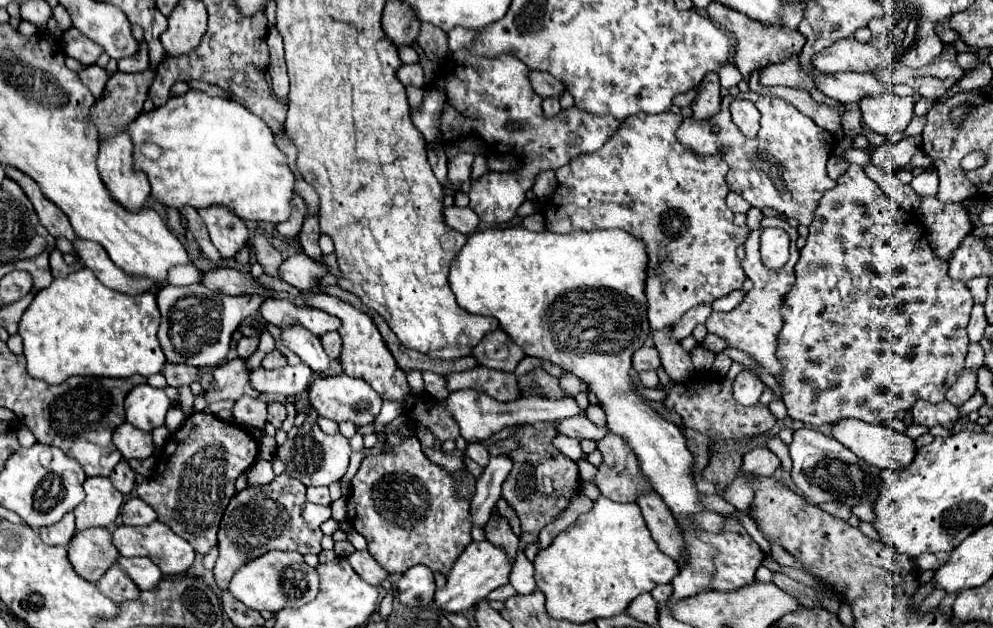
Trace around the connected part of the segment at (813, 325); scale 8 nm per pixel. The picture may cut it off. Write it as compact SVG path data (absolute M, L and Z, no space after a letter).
M850 165L848 171L836 181L838 185L824 193L820 205L814 211L814 219L810 223L810 235L806 237L806 245L800 251L800 259L794 267L796 283L784 299L780 309L784 327L778 335L778 351L776 357L782 365L780 383L782 383L782 401L786 405L788 417L798 419L810 425L824 425L836 423L842 419L860 419L866 423L880 423L890 421L900 411L910 411L918 399L940 403L946 399L948 387L954 383L956 375L964 369L964 359L968 353L968 335L966 325L970 321L972 311L972 295L962 281L954 281L948 277L948 263L940 263L932 249L928 247L928 233L920 219L914 213L906 213L894 199L890 199L882 189L858 167Z

